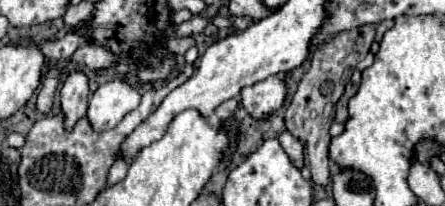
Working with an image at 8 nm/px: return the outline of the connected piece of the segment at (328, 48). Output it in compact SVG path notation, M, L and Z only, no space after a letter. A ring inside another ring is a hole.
M364 25L364 27L352 29L352 31L344 31L344 33L336 35L332 41L324 43L312 57L310 69L302 77L286 113L284 113L286 129L294 137L298 137L300 143L304 145L304 153L306 153L306 159L312 169L314 185L320 185L320 187L330 185L330 167L328 167L330 135L328 135L328 129L334 121L334 105L342 97L344 87L350 81L352 71L356 69L358 61L362 61L368 55L370 45L374 41L374 31L376 31L376 25Z

